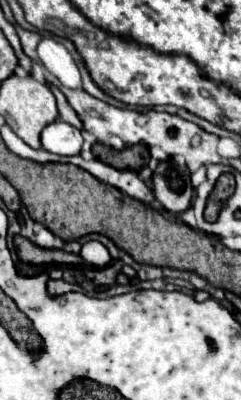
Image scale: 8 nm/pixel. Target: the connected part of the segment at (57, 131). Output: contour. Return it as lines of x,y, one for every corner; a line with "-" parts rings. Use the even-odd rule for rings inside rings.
56,120
56,122
48,124
48,128
44,128
44,132
40,134
40,142
42,142
42,148
52,154
74,156
80,152
82,134
78,128
66,124
62,120

